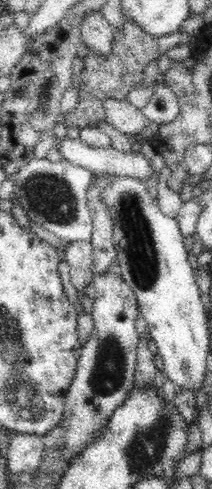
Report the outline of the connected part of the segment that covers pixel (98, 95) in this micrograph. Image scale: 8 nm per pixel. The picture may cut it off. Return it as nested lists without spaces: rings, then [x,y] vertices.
[[[124,17],[121,30],[113,29],[113,41],[108,55],[100,55],[89,51],[84,57],[84,68],[79,76],[80,85],[77,105],[65,116],[61,115],[61,121],[66,127],[74,125],[80,129],[84,129],[84,127],[96,128],[98,123],[106,119],[103,101],[108,98],[126,100],[129,91],[133,87],[144,83],[144,67],[148,63],[158,61],[156,40],[139,25],[136,25],[134,21]]]

